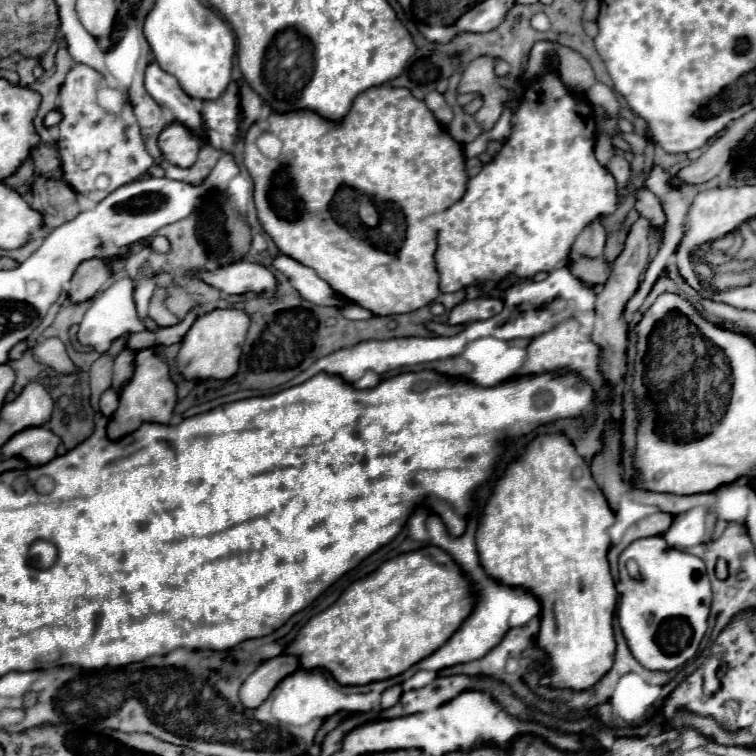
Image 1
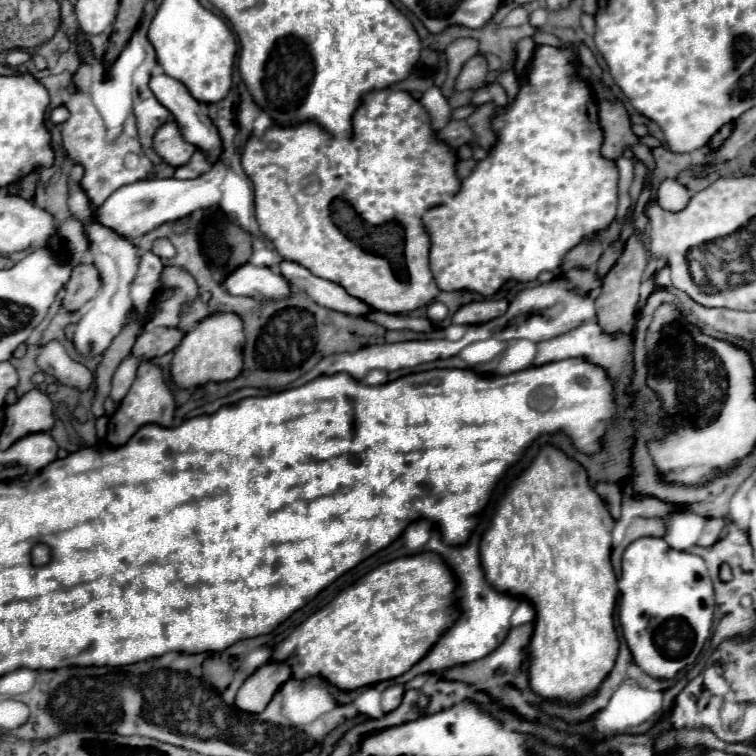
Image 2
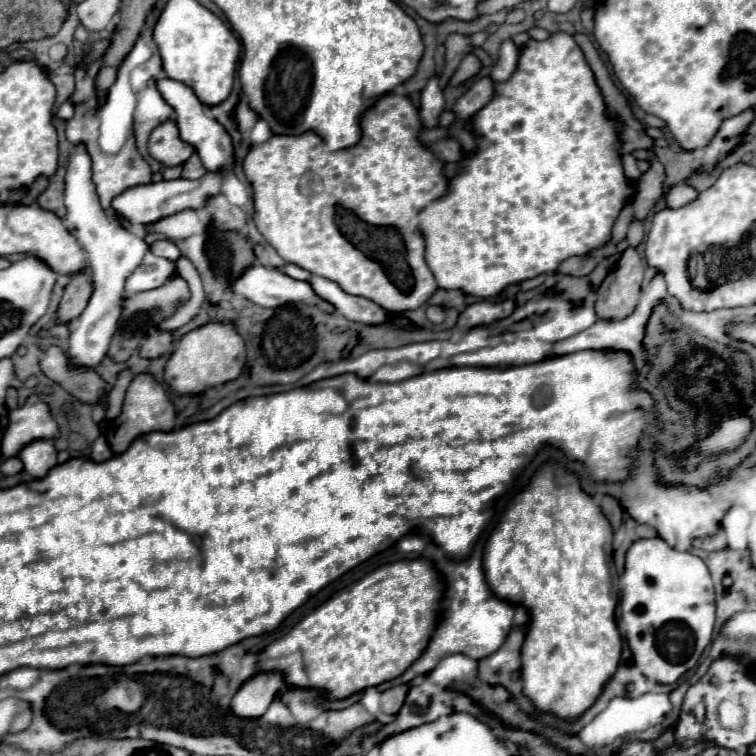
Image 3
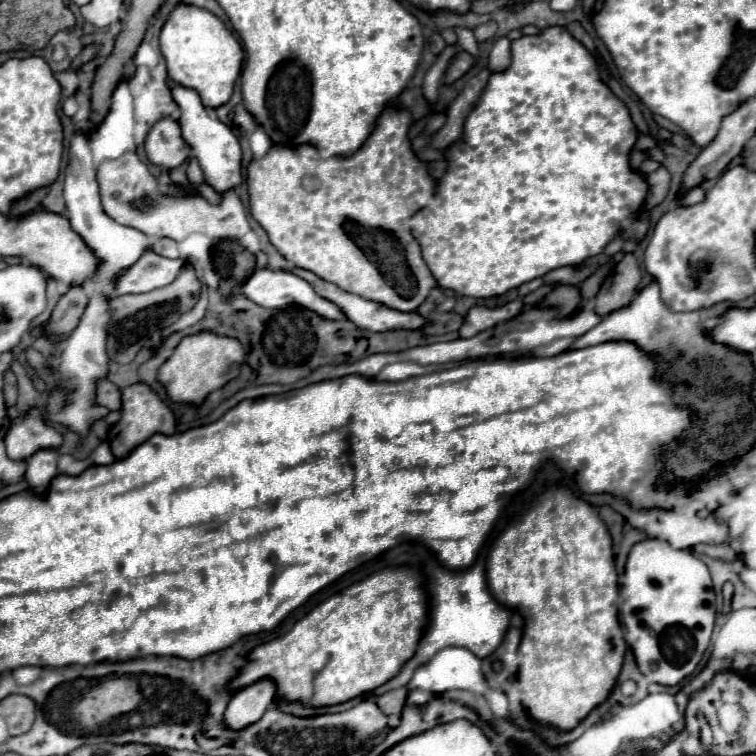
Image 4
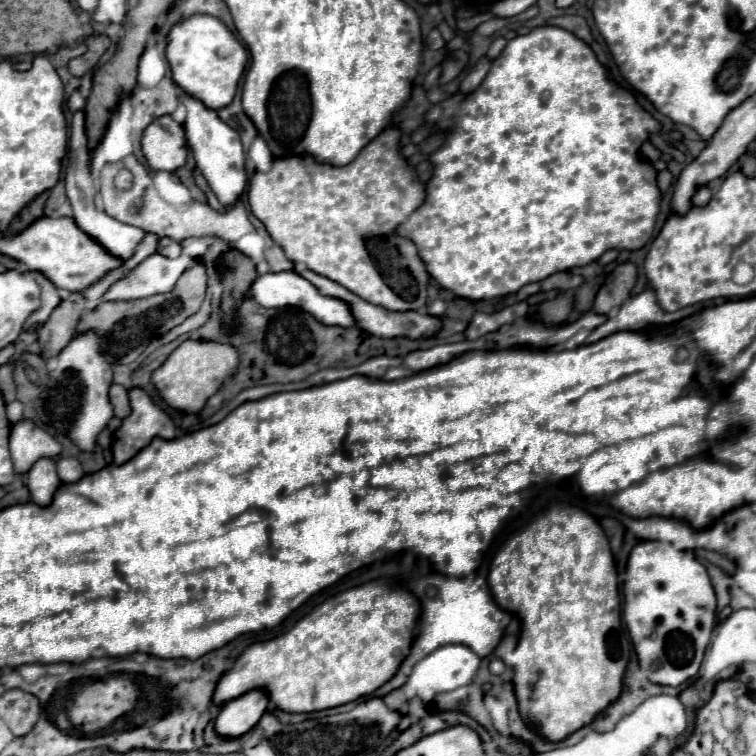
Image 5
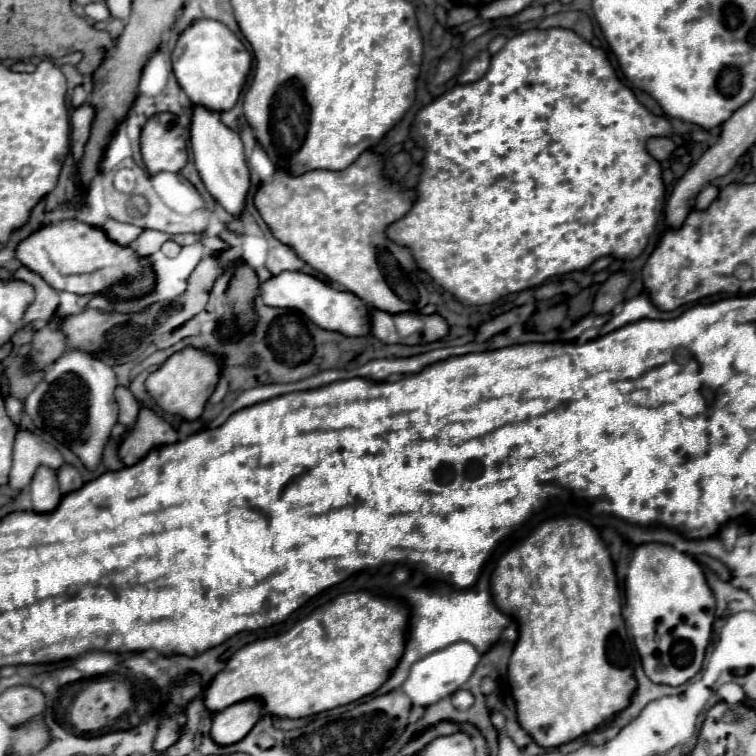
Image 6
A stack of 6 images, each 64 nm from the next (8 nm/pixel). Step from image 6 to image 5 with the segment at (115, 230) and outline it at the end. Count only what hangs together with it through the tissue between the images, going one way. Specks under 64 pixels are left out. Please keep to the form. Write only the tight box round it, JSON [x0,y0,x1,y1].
[66,110,144,260]

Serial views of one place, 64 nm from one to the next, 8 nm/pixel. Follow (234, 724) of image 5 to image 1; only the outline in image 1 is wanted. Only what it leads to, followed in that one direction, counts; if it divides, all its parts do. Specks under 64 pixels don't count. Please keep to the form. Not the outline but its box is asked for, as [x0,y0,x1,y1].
[240,656,298,708]

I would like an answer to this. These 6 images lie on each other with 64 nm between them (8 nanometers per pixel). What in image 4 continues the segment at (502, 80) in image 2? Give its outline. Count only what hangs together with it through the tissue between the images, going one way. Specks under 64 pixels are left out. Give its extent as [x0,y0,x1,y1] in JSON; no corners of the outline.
[488,37,511,73]

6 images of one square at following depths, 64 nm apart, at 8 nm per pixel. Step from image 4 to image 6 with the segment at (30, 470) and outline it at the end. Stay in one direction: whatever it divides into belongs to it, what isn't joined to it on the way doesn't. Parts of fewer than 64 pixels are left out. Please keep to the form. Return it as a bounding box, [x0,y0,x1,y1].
[30,466,62,514]

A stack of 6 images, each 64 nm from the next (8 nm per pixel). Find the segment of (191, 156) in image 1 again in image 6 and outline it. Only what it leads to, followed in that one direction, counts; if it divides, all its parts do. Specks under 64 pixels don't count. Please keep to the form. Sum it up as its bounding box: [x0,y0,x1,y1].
[142,112,188,176]

